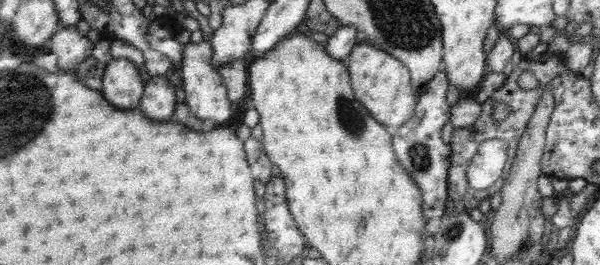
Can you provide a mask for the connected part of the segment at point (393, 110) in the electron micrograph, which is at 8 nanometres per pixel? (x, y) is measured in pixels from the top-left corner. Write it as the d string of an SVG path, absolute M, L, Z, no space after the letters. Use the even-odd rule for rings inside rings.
M366 40L355 46L347 64L356 95L378 121L395 131L411 120L418 102L415 102L415 92L411 88L410 70L407 70L407 65L402 60Z

